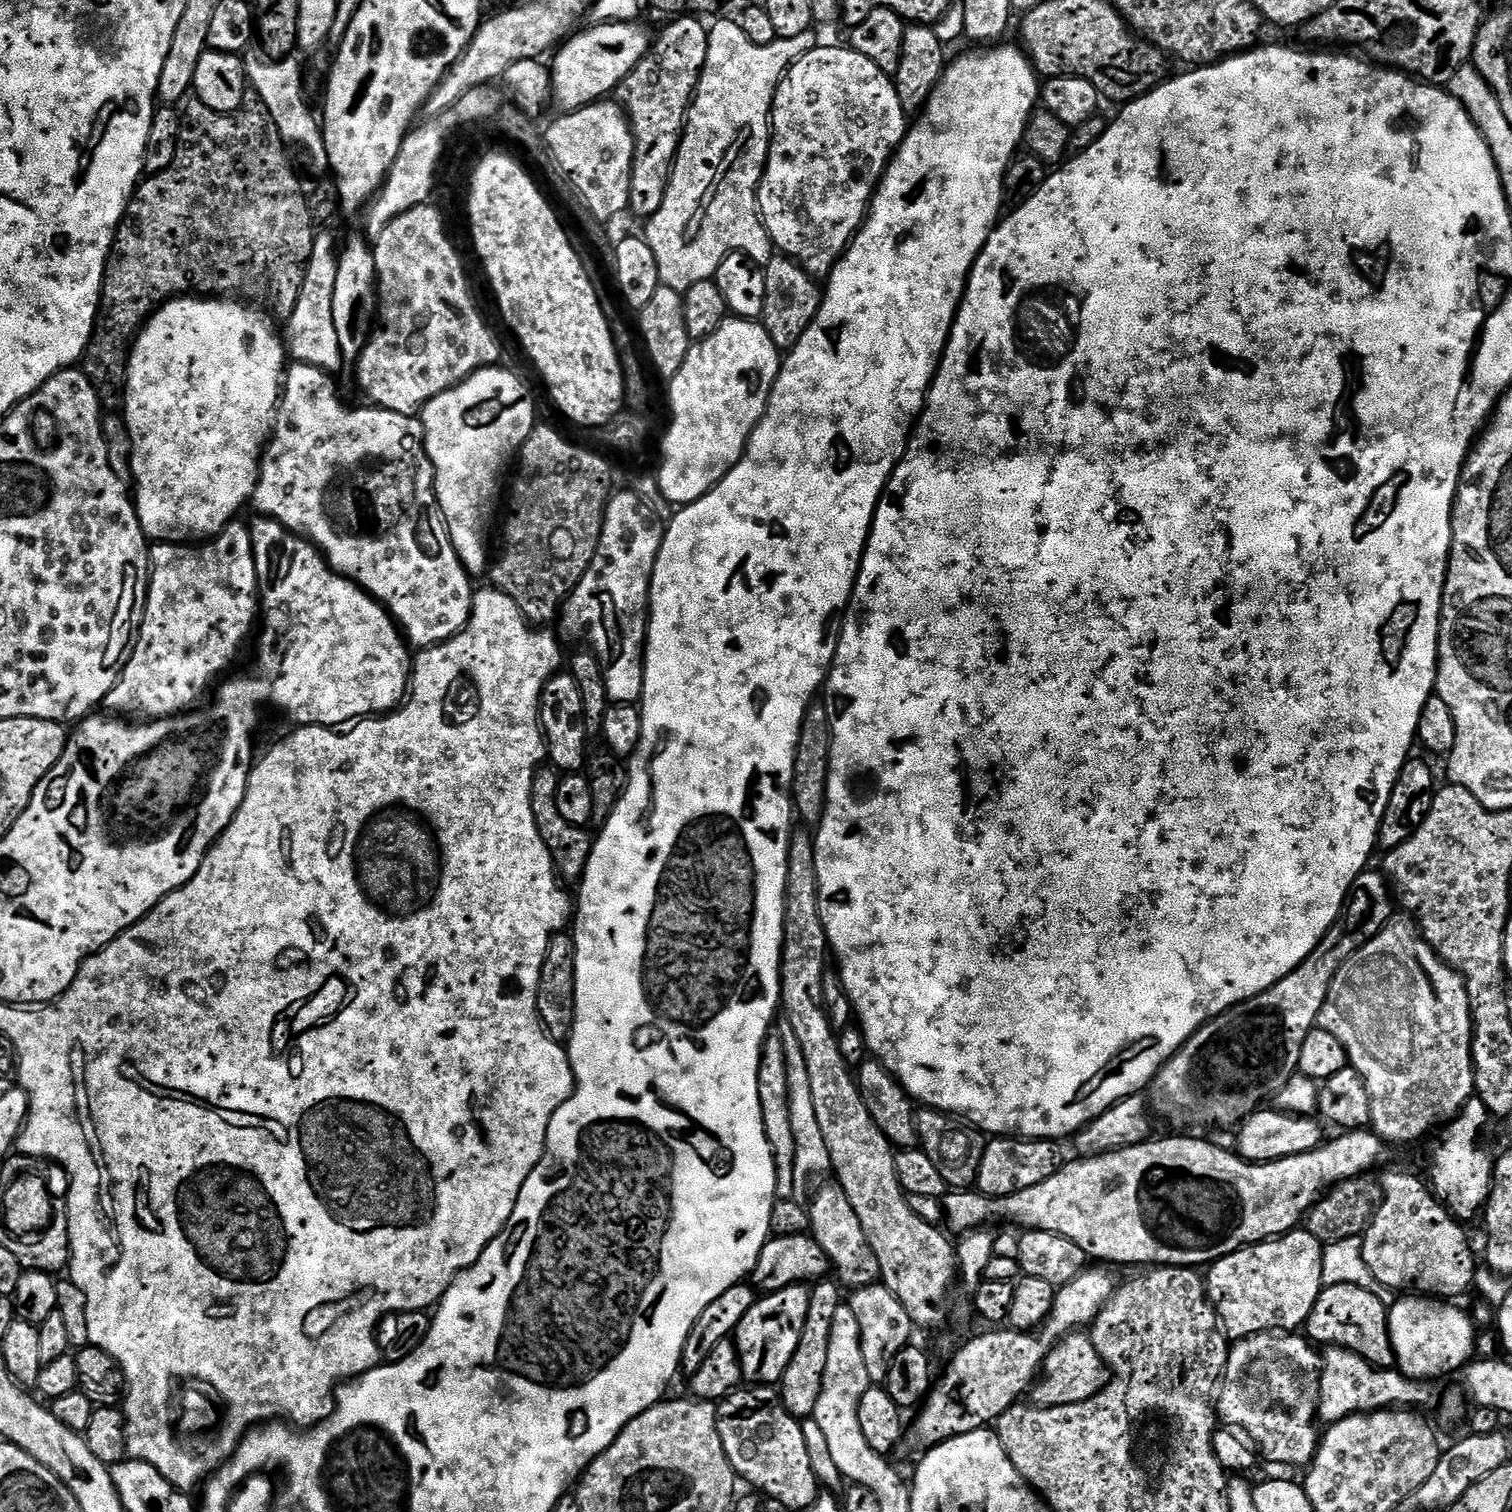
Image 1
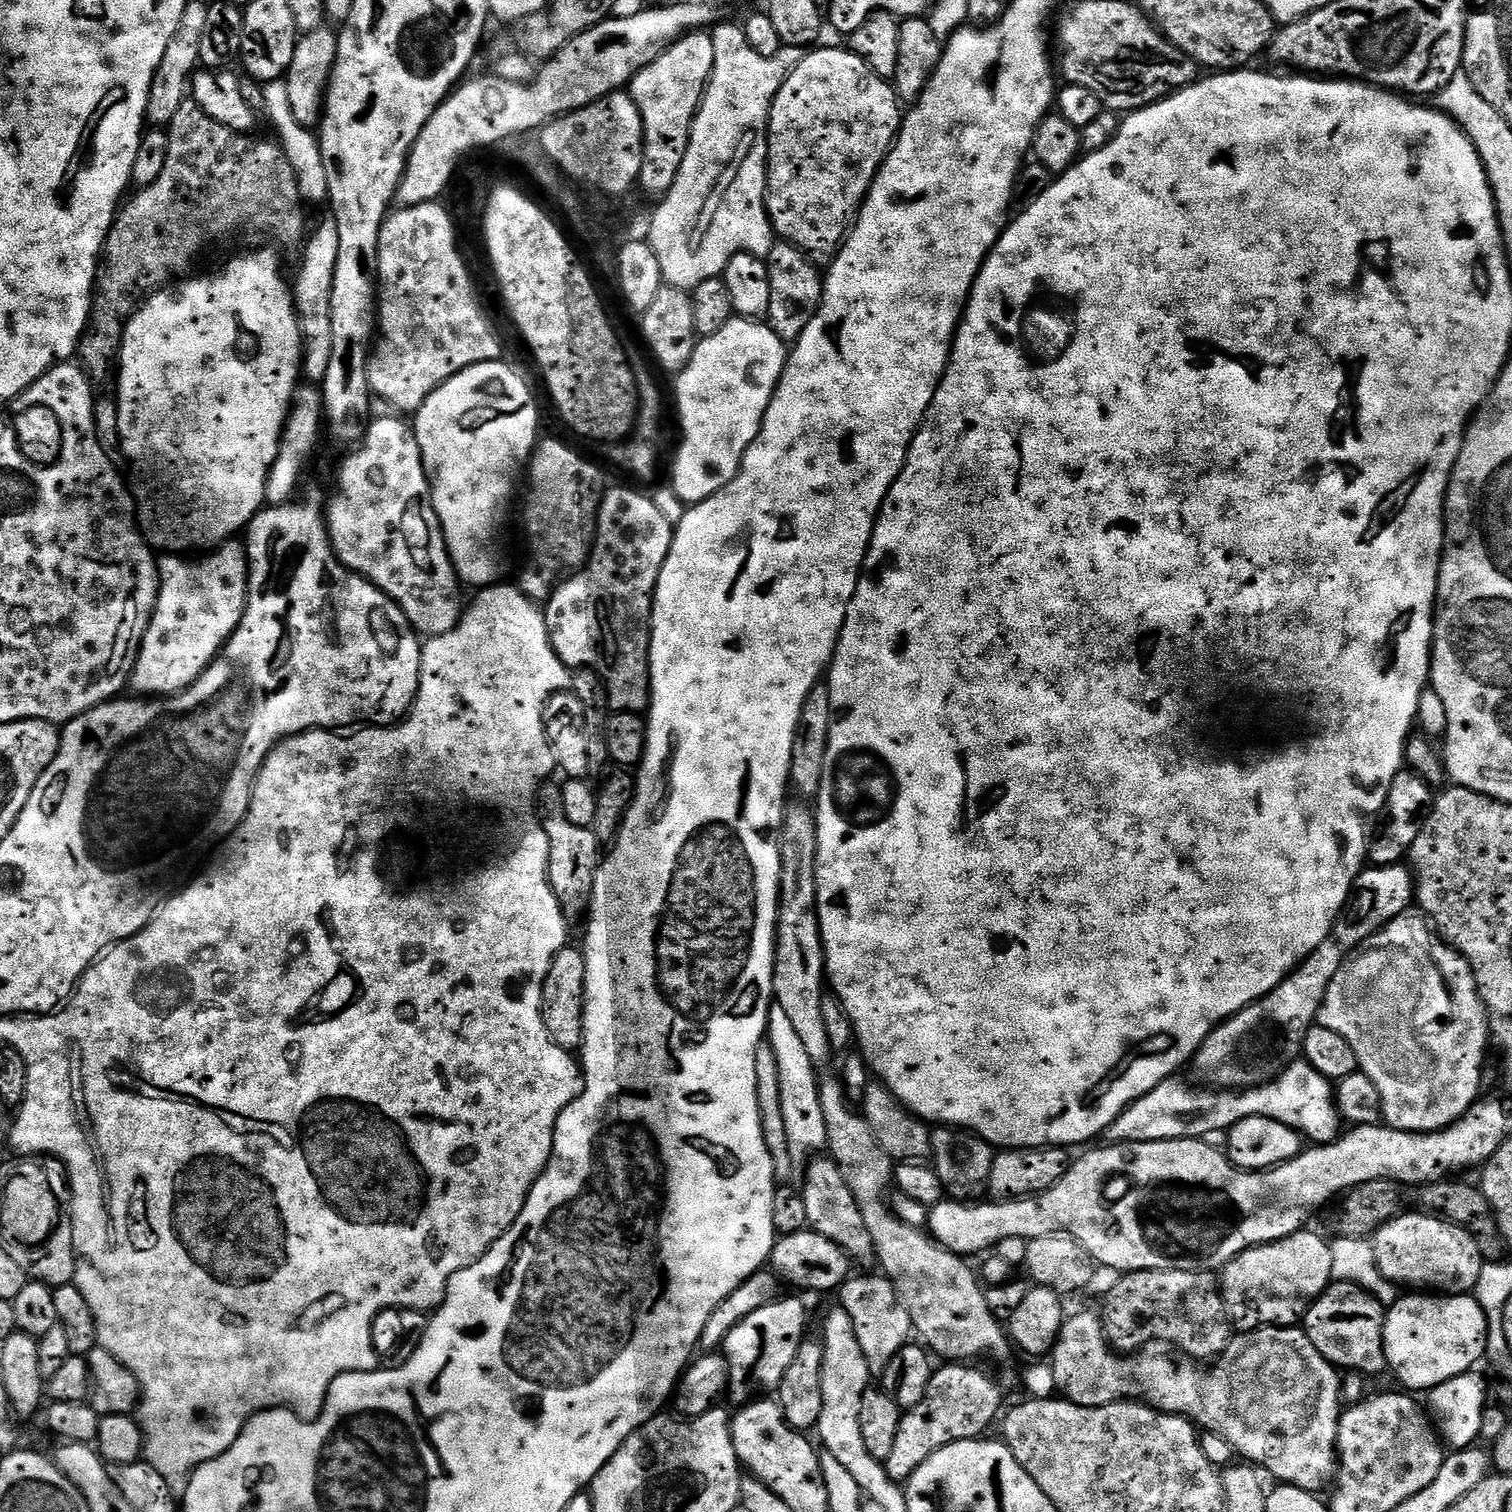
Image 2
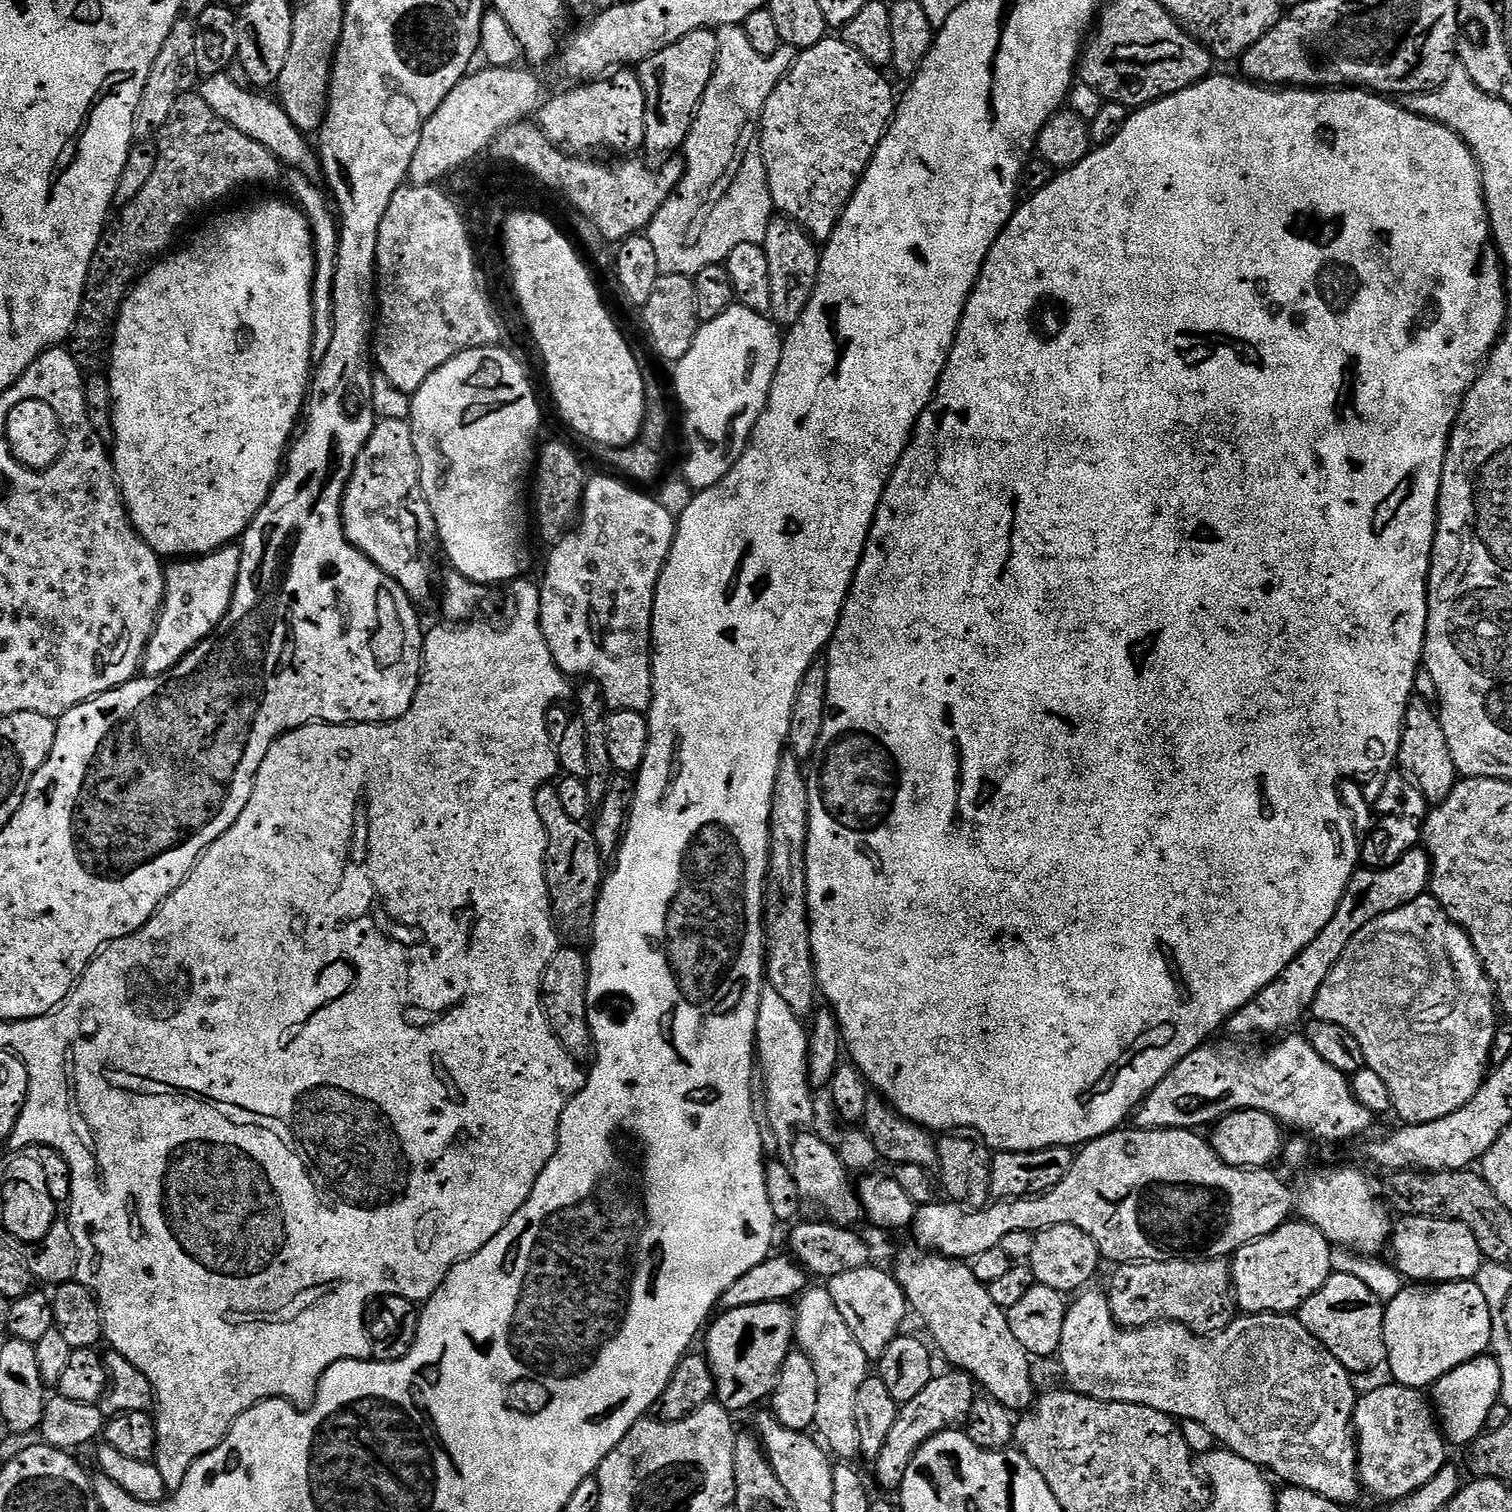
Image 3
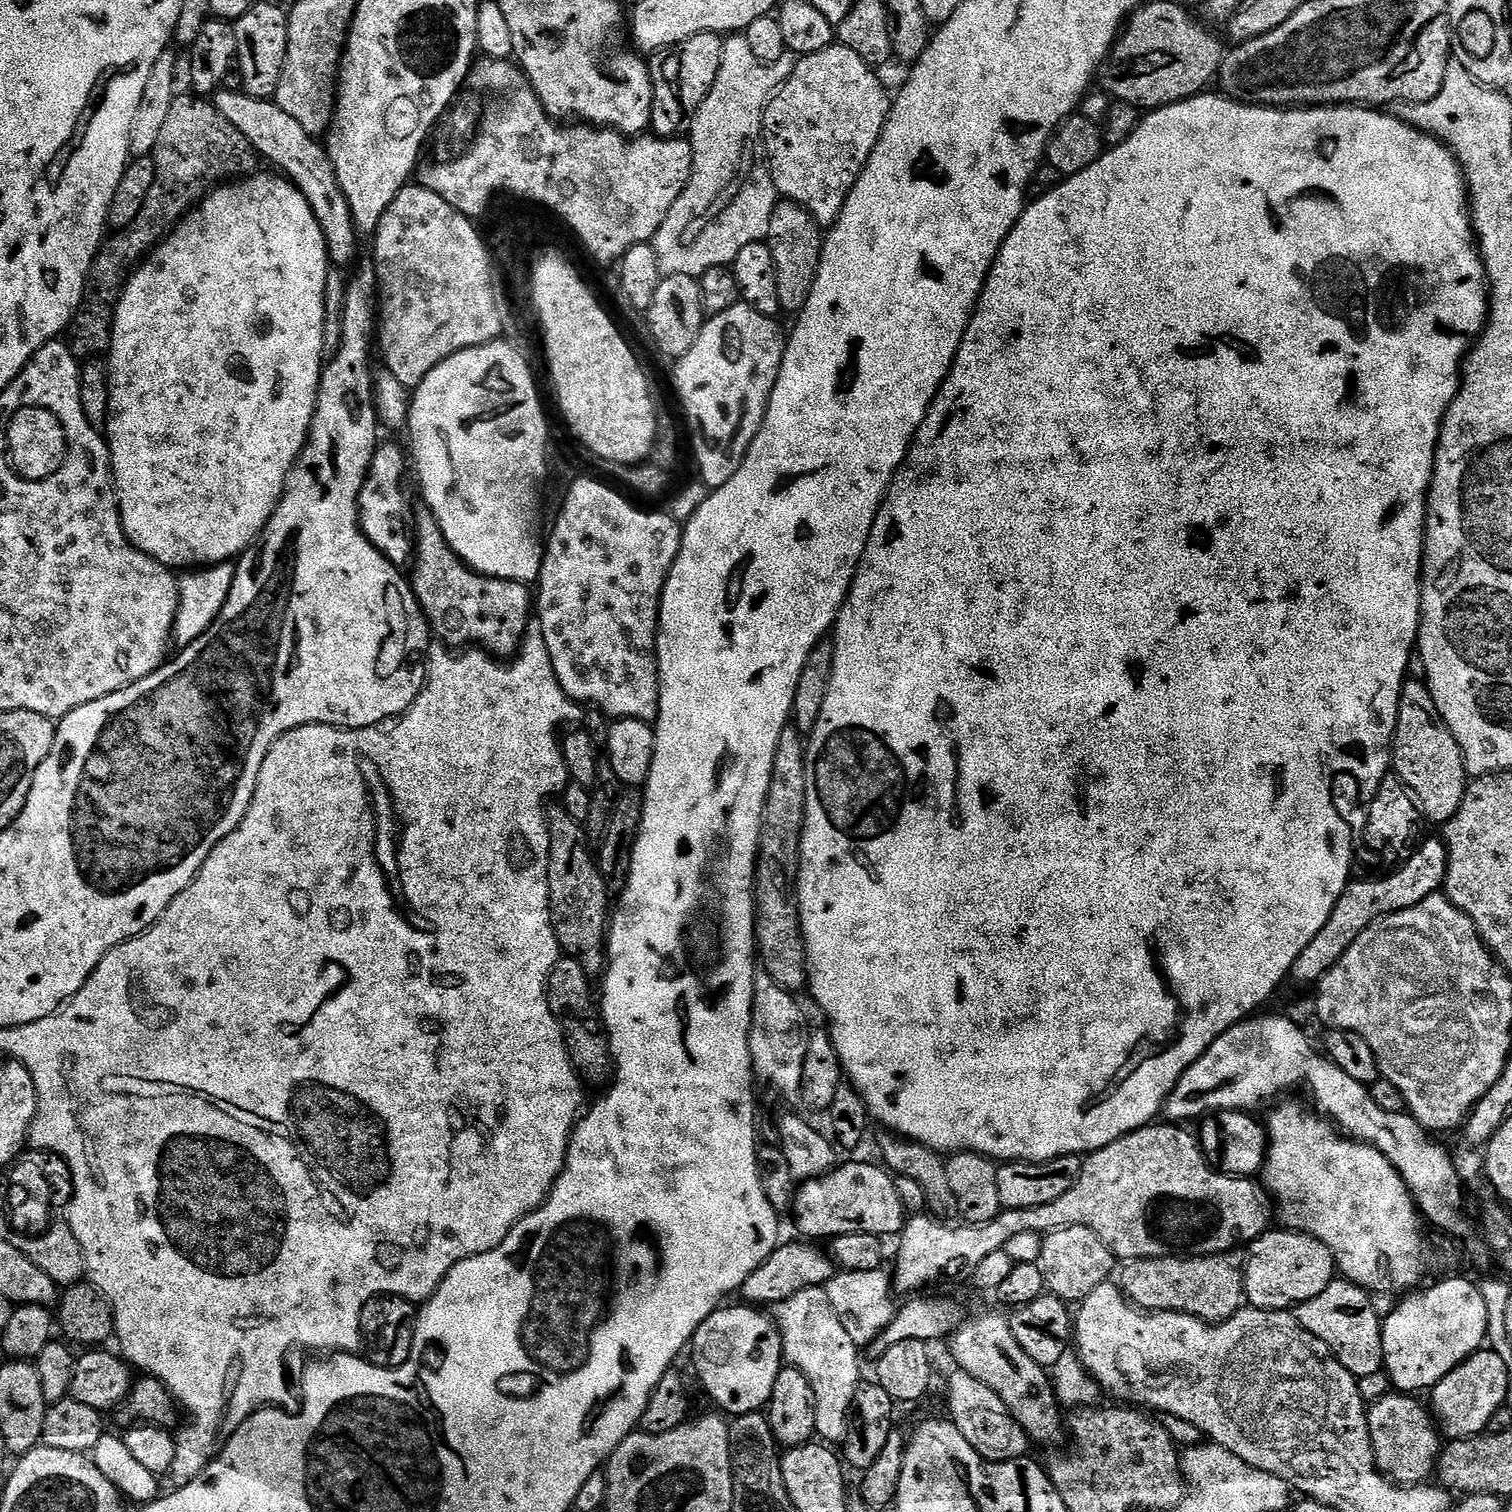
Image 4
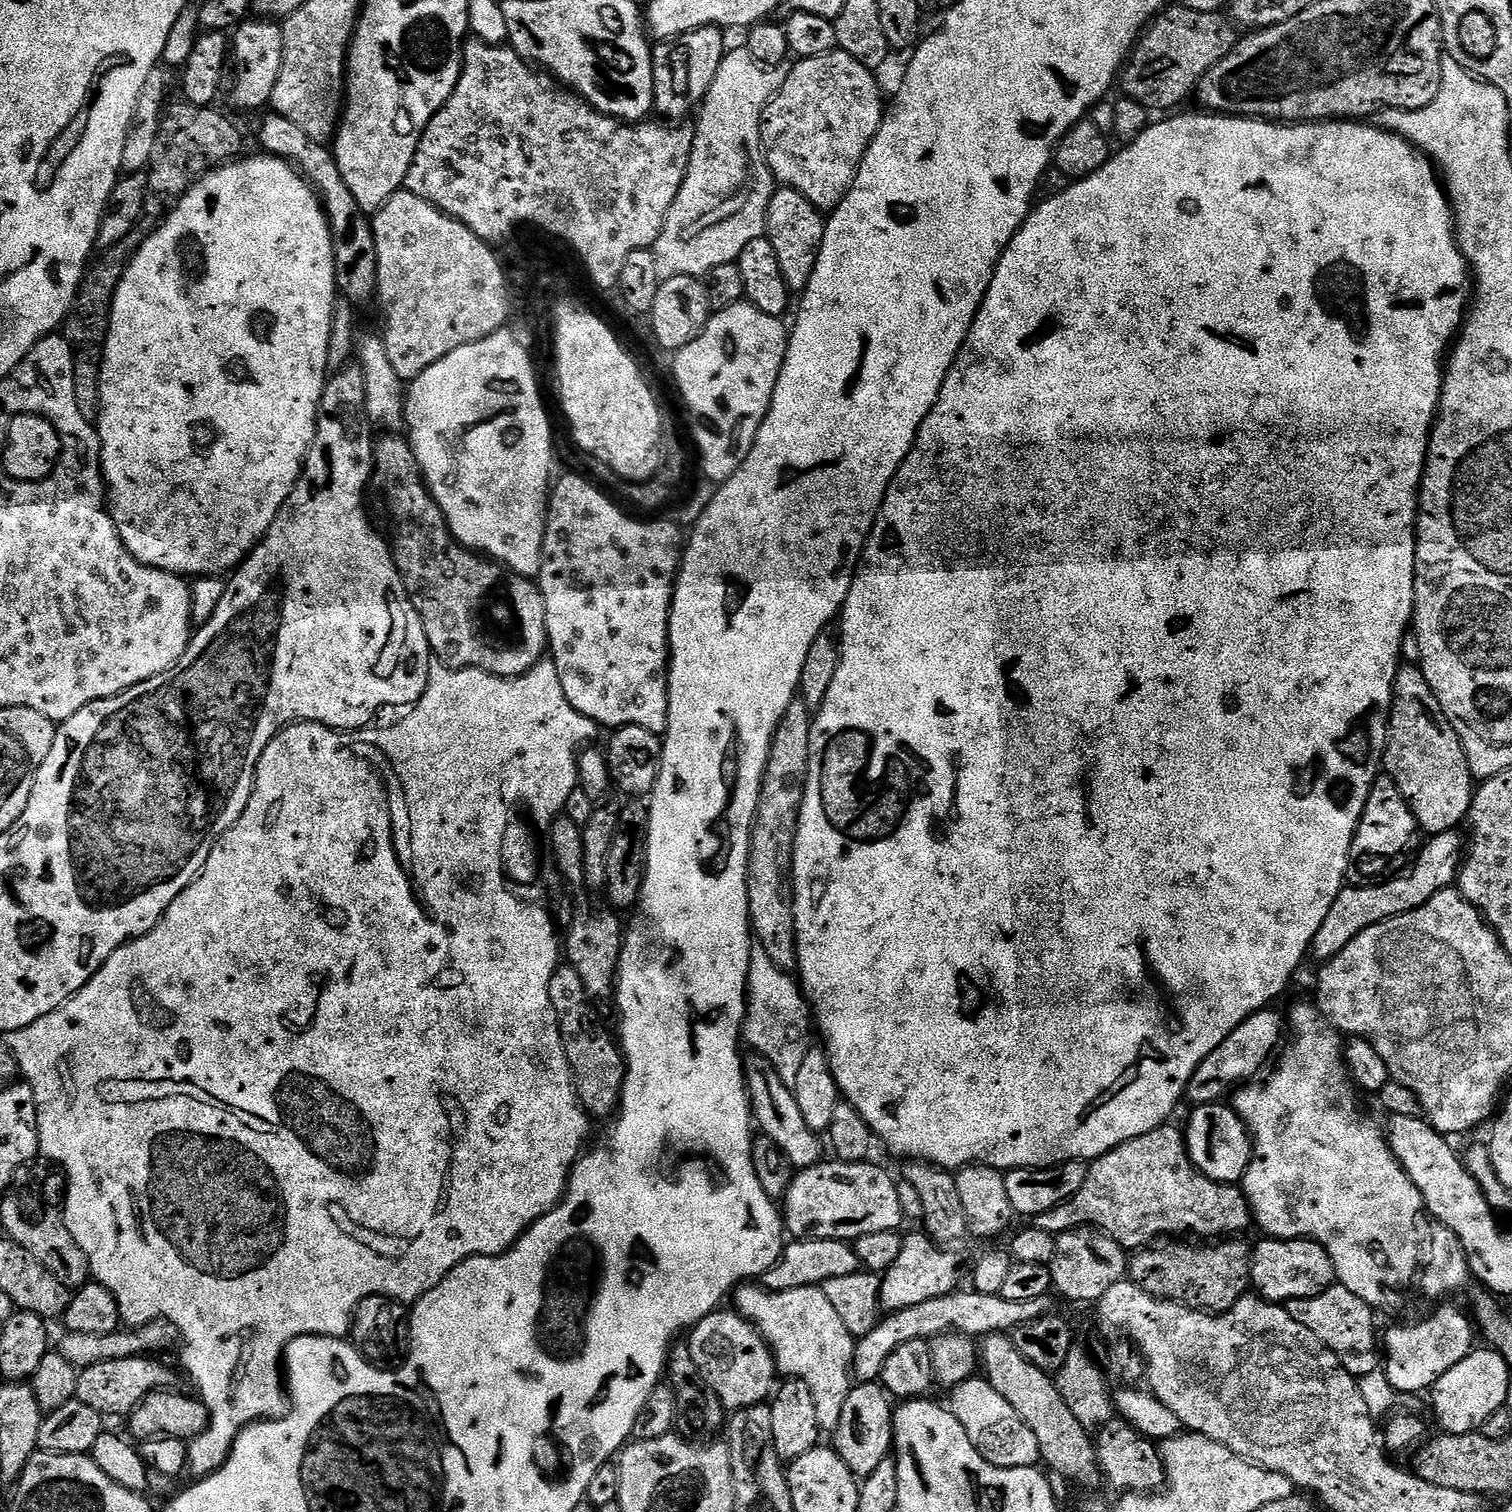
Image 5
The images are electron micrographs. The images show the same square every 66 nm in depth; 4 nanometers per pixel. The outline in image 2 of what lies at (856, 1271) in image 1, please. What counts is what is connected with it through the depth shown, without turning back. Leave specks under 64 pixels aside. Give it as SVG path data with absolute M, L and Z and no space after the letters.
M820 1154L809 1159L802 1191L806 1202L808 1228L811 1231L842 1246L845 1254L857 1265L877 1263L876 1247L872 1245L870 1230L866 1230L862 1210L858 1210L858 1202L854 1202L854 1194L850 1194L850 1186L846 1186L846 1178L842 1178L842 1170L838 1170L831 1155Z

